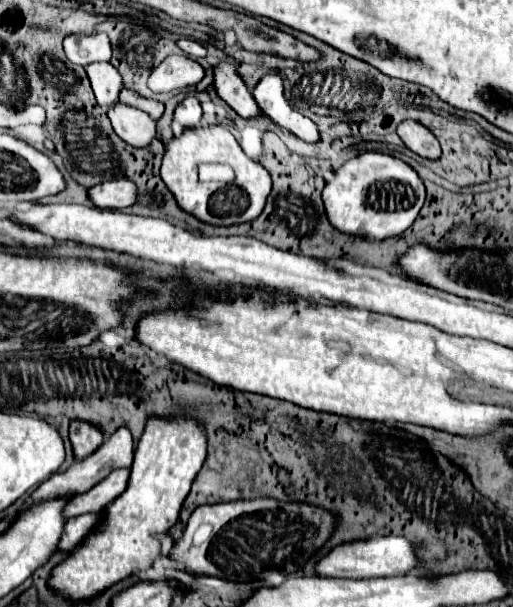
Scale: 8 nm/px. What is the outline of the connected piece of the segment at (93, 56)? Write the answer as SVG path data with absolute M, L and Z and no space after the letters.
M74 32L64 38L64 52L70 62L86 66L86 62L108 62L112 46L106 34Z

